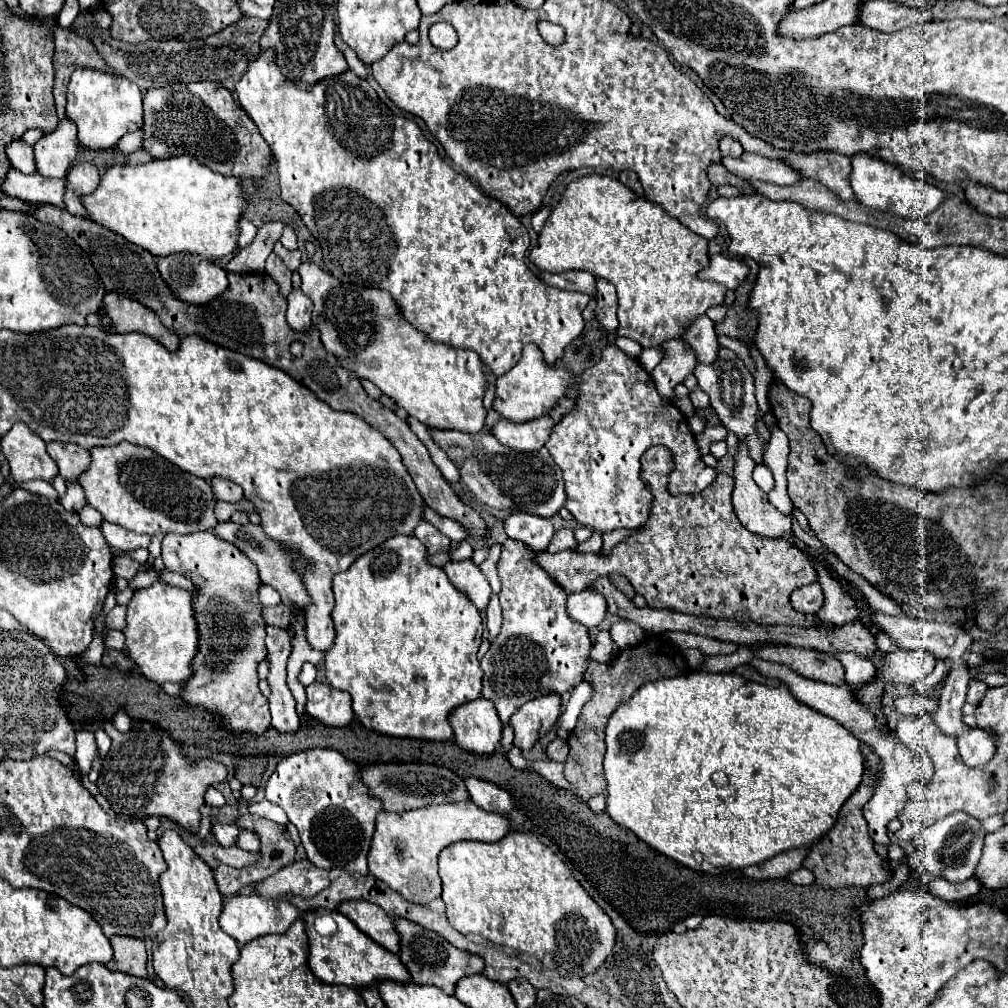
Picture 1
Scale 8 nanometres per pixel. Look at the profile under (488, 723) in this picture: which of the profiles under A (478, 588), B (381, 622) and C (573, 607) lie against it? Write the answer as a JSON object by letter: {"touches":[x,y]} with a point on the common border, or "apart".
{"A":"apart","B":{"touches":[453,709]},"C":"apart"}

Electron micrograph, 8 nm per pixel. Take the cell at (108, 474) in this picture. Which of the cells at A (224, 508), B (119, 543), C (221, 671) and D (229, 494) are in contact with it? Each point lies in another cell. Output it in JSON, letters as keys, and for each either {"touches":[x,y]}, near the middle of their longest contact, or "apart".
{"A":{"touches":[214,513]},"B":{"touches":[127,528]},"C":{"touches":[186,533]},"D":{"touches":[212,491]}}

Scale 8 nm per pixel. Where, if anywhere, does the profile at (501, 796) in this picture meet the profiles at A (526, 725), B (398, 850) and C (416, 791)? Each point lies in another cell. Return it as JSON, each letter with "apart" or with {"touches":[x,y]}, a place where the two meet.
{"A":"apart","B":{"touches":[487,811]},"C":{"touches":[466,789]}}

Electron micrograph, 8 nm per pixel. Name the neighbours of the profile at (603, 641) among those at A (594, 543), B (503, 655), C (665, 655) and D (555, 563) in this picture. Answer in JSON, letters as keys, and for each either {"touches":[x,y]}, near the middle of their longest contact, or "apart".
{"A":"apart","B":{"touches":[590,651]},"C":{"touches":[605,662]},"D":"apart"}

